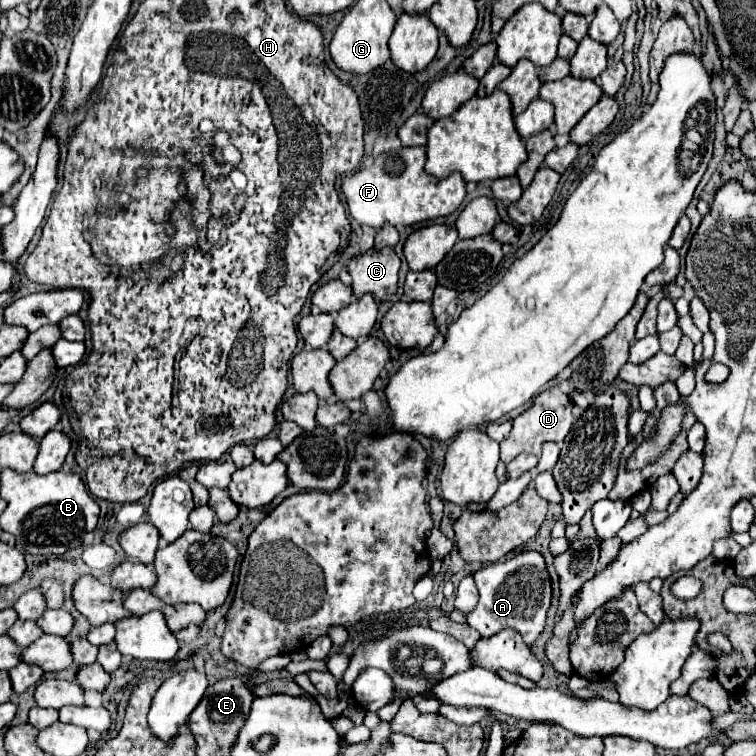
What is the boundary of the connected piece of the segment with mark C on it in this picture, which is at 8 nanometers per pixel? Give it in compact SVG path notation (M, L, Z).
M392 248L366 250L348 262L348 272L352 276L354 296L360 298L364 292L372 292L374 298L384 300L390 292L396 292L400 258Z

